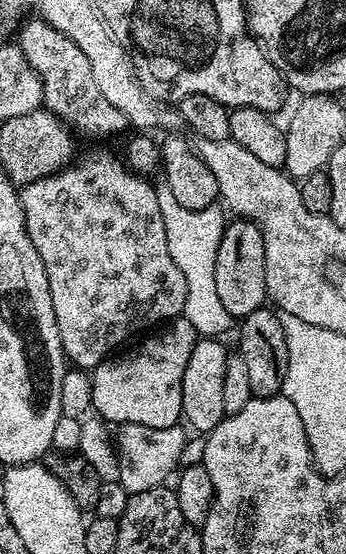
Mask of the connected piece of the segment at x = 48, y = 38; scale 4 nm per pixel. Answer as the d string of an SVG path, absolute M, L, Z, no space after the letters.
M40 19L29 20L20 26L19 44L23 55L27 55L27 63L35 67L35 75L39 75L43 83L44 108L51 110L70 129L78 134L86 133L89 137L109 137L127 129L123 111L119 111L119 107L115 107L104 97L103 91L99 91L87 55L83 55L83 51L79 51L79 47L75 47L63 31L55 31L55 27Z

